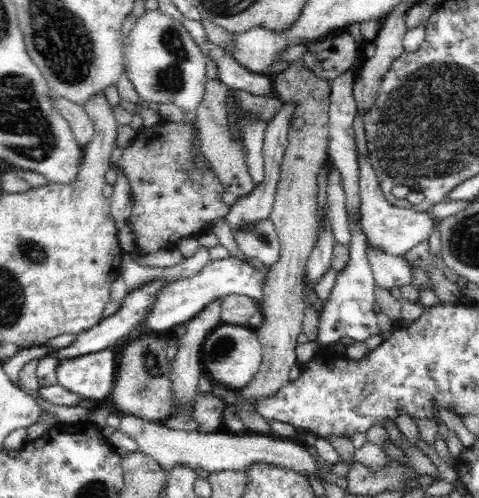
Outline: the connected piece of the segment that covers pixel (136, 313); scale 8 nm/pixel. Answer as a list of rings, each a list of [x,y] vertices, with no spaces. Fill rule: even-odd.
[[[156,278],[156,280],[150,280],[142,286],[138,286],[136,290],[128,292],[126,296],[121,300],[118,310],[102,319],[96,326],[82,332],[78,335],[76,340],[70,344],[70,346],[64,348],[58,348],[58,361],[64,361],[66,358],[76,358],[84,356],[84,354],[92,354],[100,352],[101,350],[106,350],[112,348],[113,344],[118,341],[122,341],[140,328],[141,322],[147,317],[147,314],[151,311],[151,306],[154,300],[154,297],[157,295],[157,292],[172,280],[164,280],[163,278]]]

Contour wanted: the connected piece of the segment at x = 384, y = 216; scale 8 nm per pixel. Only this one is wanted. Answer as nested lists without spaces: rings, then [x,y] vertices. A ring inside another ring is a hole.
[[[357,147],[356,161],[358,161],[360,223],[369,244],[386,254],[402,256],[402,254],[407,254],[408,250],[414,248],[418,243],[424,242],[424,240],[428,241],[432,236],[432,231],[438,230],[438,220],[431,211],[420,212],[406,209],[406,207],[392,206],[383,196],[383,191],[379,186],[378,178],[369,163],[369,159],[366,154],[359,152]]]

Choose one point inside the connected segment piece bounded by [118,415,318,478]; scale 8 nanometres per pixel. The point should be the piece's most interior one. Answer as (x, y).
(214, 452)

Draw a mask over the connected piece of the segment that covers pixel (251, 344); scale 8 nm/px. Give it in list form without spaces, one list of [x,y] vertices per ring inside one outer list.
[[[222,323],[202,342],[200,362],[202,371],[209,374],[211,384],[216,383],[232,391],[239,391],[249,382],[261,365],[263,346],[255,330],[248,326]]]

